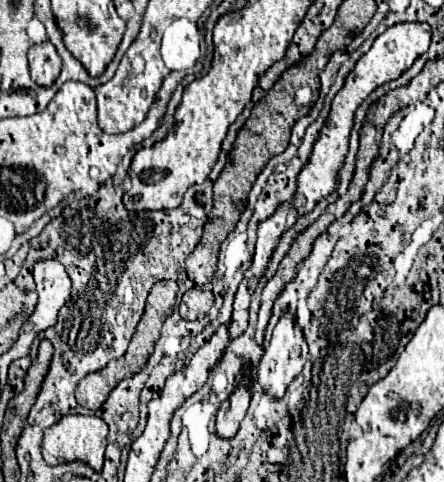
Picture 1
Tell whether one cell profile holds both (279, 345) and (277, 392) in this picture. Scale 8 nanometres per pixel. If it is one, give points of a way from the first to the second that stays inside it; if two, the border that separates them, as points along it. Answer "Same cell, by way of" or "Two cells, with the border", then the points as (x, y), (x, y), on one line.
Same cell, by way of (280, 369)

